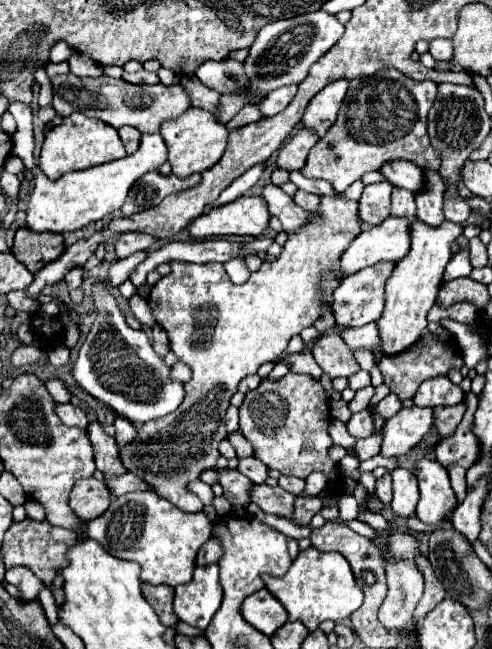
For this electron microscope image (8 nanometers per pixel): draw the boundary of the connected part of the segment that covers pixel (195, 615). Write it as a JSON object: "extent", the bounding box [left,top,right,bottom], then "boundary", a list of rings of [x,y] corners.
{"extent":[175,565,223,629],"boundary":[[[219,565],[197,567],[193,579],[175,587],[175,613],[183,623],[207,629],[213,615],[221,607],[223,589],[219,583]]]}

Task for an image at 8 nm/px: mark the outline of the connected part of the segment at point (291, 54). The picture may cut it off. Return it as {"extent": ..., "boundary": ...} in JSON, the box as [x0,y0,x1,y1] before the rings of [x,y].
{"extent":[217,11,345,123],"boundary":[[[313,11],[313,13],[305,13],[305,15],[297,15],[291,19],[281,19],[281,21],[265,25],[259,31],[259,35],[251,47],[251,53],[243,63],[245,73],[249,75],[249,81],[253,83],[255,93],[233,95],[233,97],[223,95],[221,107],[217,113],[217,121],[227,123],[233,115],[237,115],[241,111],[243,105],[247,105],[247,101],[251,101],[257,95],[265,95],[283,85],[299,85],[305,79],[305,75],[309,73],[309,67],[343,37],[343,31],[345,31],[345,27],[337,21],[337,17],[329,15],[325,11]]]}

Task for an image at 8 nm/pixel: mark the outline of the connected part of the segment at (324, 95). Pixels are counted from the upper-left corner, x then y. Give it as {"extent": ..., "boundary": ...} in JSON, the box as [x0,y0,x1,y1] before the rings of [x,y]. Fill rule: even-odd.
{"extent":[301,79,349,139],"boundary":[[[339,79],[337,83],[329,83],[325,89],[321,89],[321,93],[317,93],[309,101],[301,117],[301,125],[315,131],[317,137],[323,139],[337,119],[337,111],[343,103],[347,87],[349,87],[349,81]]]}

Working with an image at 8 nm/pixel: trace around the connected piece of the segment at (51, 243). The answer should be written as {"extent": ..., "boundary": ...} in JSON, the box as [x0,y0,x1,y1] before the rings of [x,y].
{"extent":[11,227,65,273],"boundary":[[[23,227],[15,235],[11,253],[31,271],[37,273],[41,267],[57,259],[65,251],[63,235],[31,235]]]}

